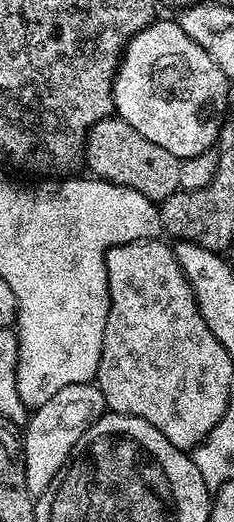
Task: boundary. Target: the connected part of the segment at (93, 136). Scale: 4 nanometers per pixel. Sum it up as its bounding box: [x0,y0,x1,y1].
[85,117,181,201]

